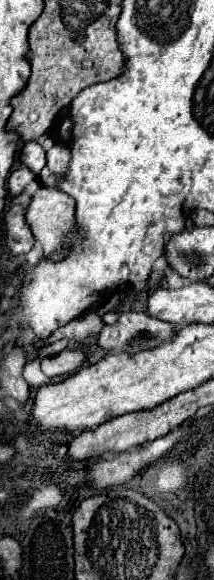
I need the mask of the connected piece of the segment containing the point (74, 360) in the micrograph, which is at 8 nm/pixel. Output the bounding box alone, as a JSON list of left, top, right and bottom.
[42,348,86,378]

